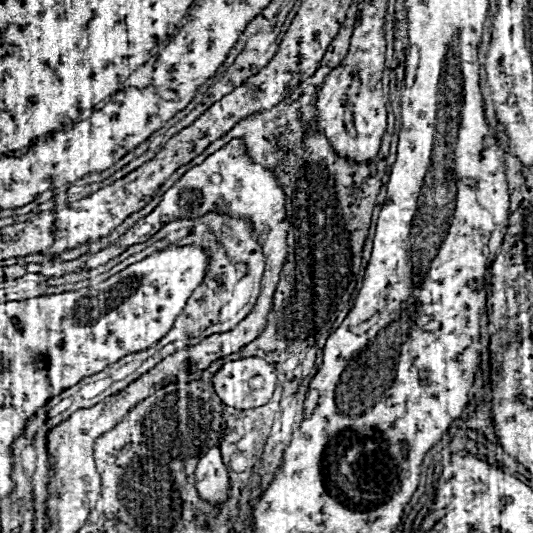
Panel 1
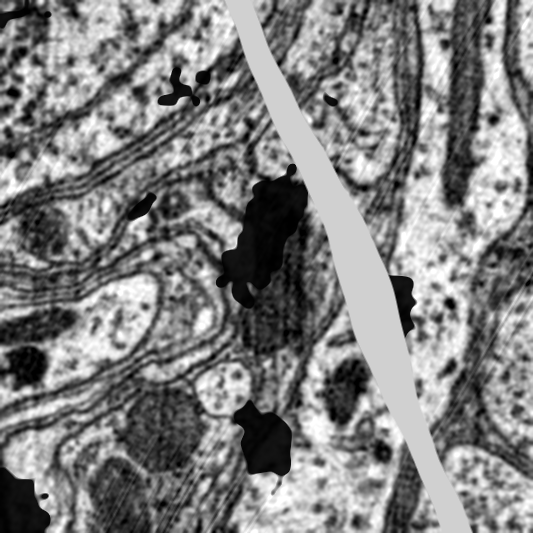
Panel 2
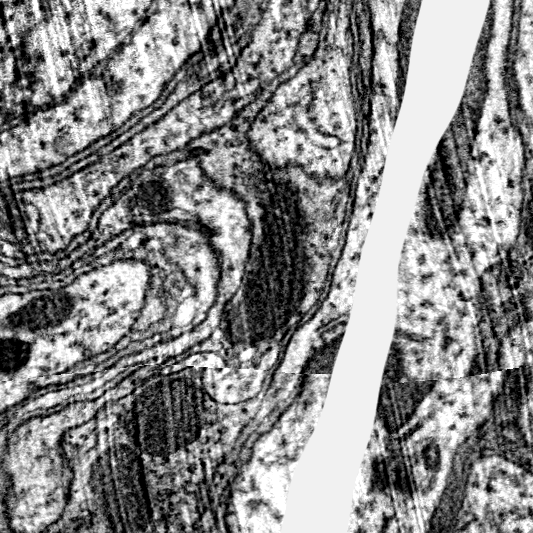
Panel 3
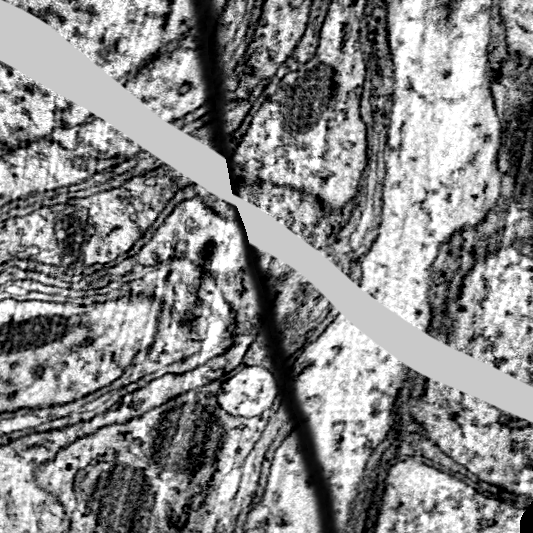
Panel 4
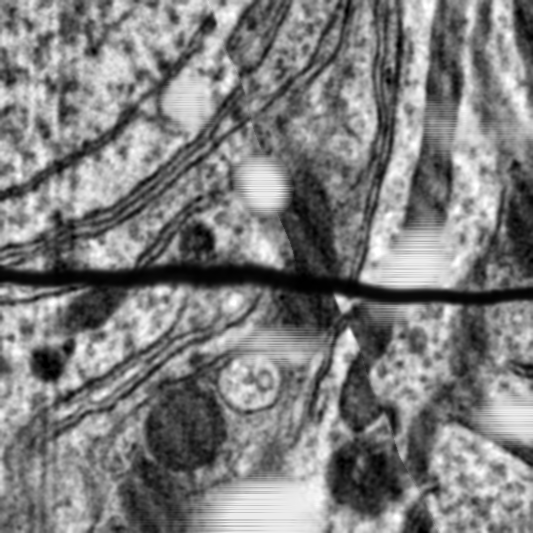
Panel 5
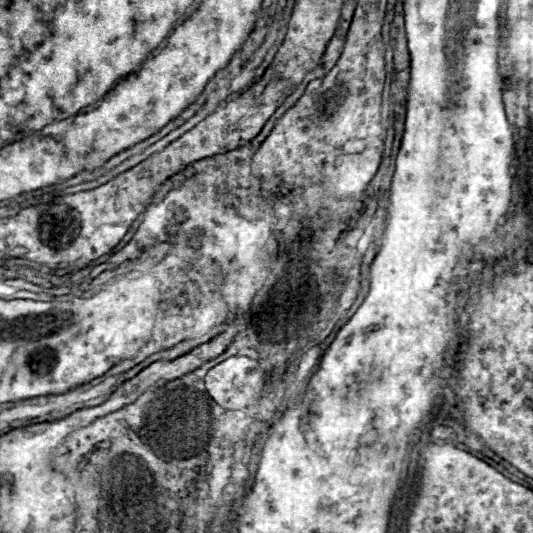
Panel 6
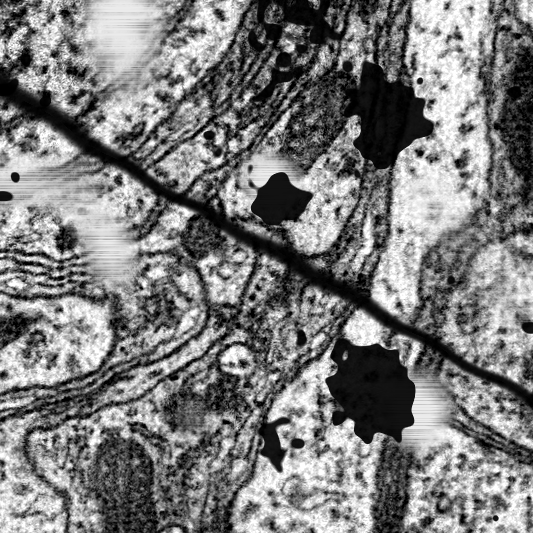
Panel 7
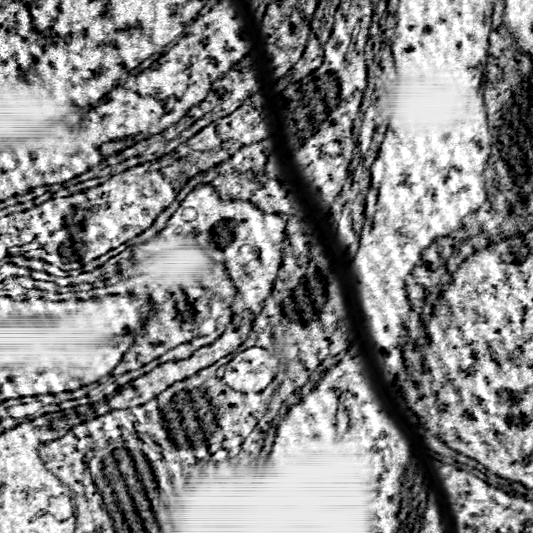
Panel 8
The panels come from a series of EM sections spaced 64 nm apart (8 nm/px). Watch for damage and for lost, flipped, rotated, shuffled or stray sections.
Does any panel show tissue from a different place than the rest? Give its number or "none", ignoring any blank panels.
none

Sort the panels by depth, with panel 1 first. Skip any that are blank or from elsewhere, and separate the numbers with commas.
1, 5, 3, 2, 6, 4, 8, 7

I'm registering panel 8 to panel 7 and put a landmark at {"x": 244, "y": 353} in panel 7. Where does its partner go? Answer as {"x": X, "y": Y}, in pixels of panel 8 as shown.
{"x": 257, "y": 360}

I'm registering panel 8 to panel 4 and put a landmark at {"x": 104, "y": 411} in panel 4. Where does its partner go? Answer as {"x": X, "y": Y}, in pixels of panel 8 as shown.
{"x": 110, "y": 396}

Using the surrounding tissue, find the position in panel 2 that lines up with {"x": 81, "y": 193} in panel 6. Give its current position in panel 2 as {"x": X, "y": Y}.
{"x": 67, "y": 199}

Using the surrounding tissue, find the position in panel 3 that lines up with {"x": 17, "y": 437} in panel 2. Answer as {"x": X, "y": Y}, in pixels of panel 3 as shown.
{"x": 18, "y": 426}

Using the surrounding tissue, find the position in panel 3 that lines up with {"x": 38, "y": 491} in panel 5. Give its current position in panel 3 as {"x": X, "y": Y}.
{"x": 13, "y": 474}

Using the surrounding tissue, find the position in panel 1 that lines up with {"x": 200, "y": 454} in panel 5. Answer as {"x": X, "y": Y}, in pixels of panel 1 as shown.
{"x": 192, "y": 449}

